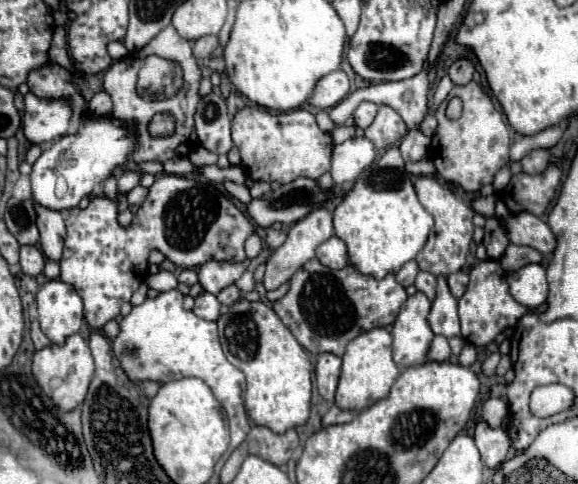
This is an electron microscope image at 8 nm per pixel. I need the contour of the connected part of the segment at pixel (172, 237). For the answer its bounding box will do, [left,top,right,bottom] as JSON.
[59,175,255,329]

